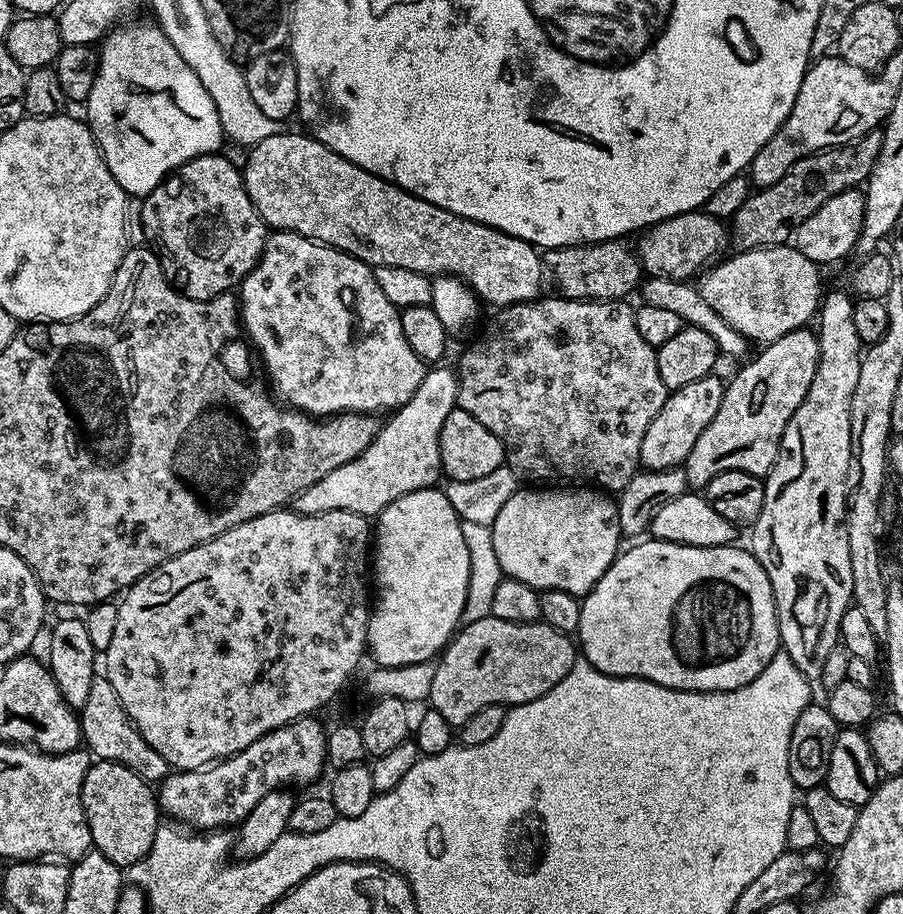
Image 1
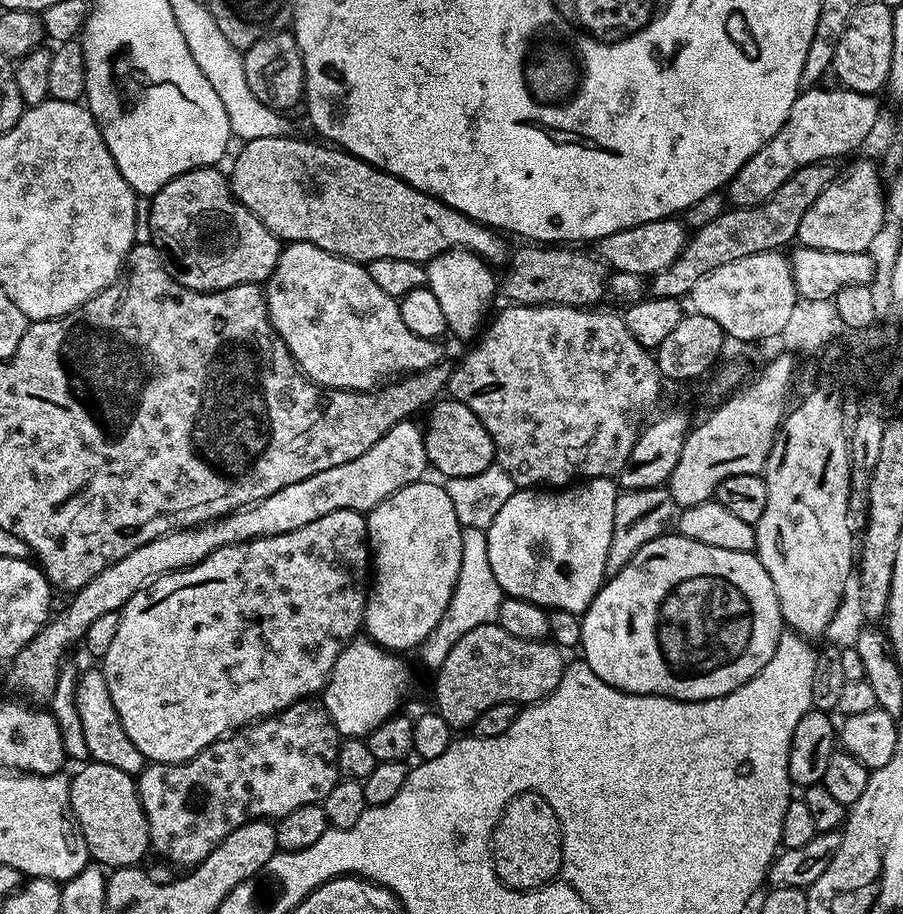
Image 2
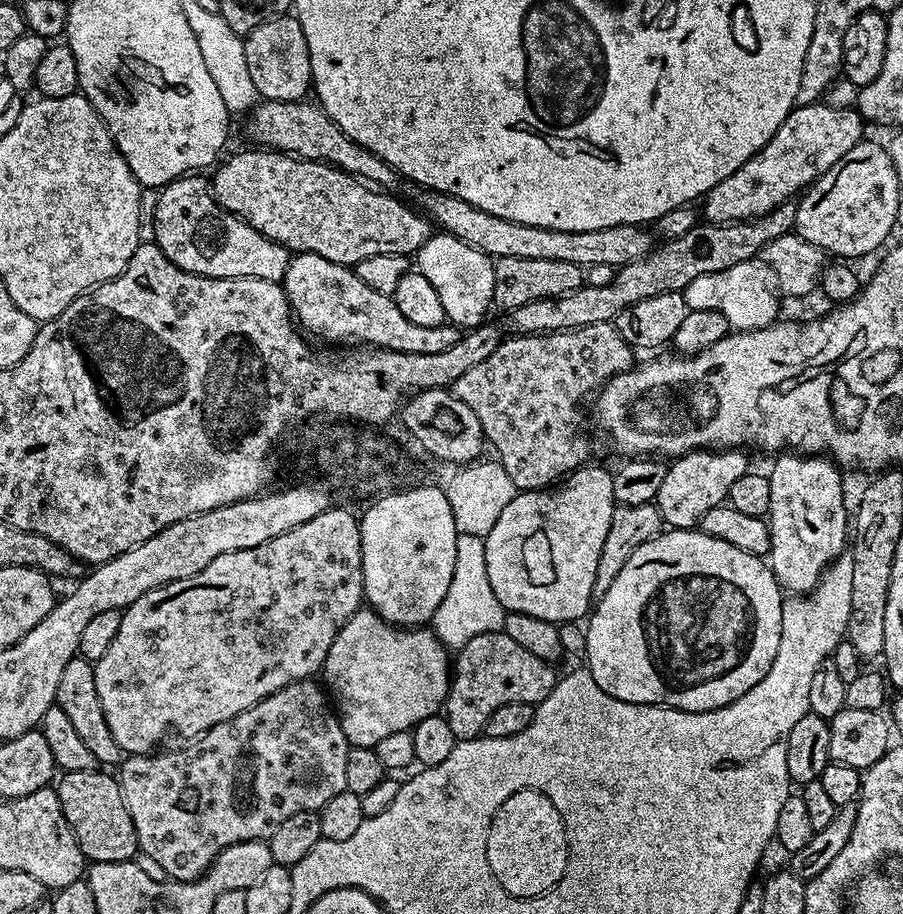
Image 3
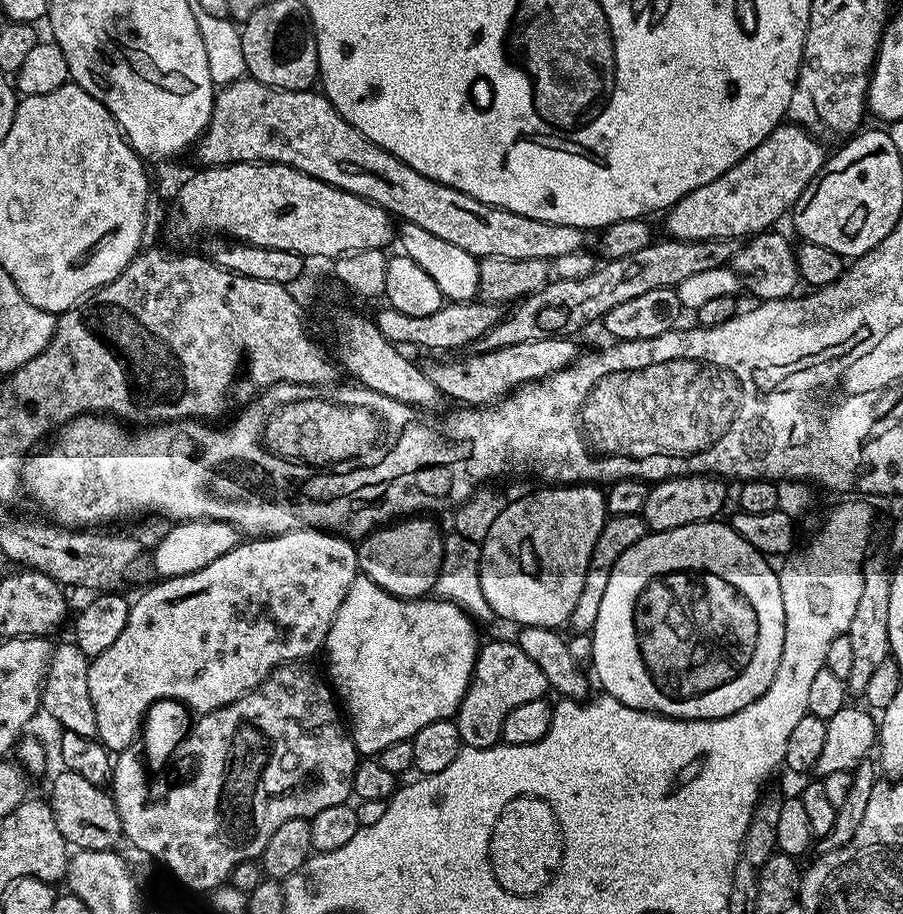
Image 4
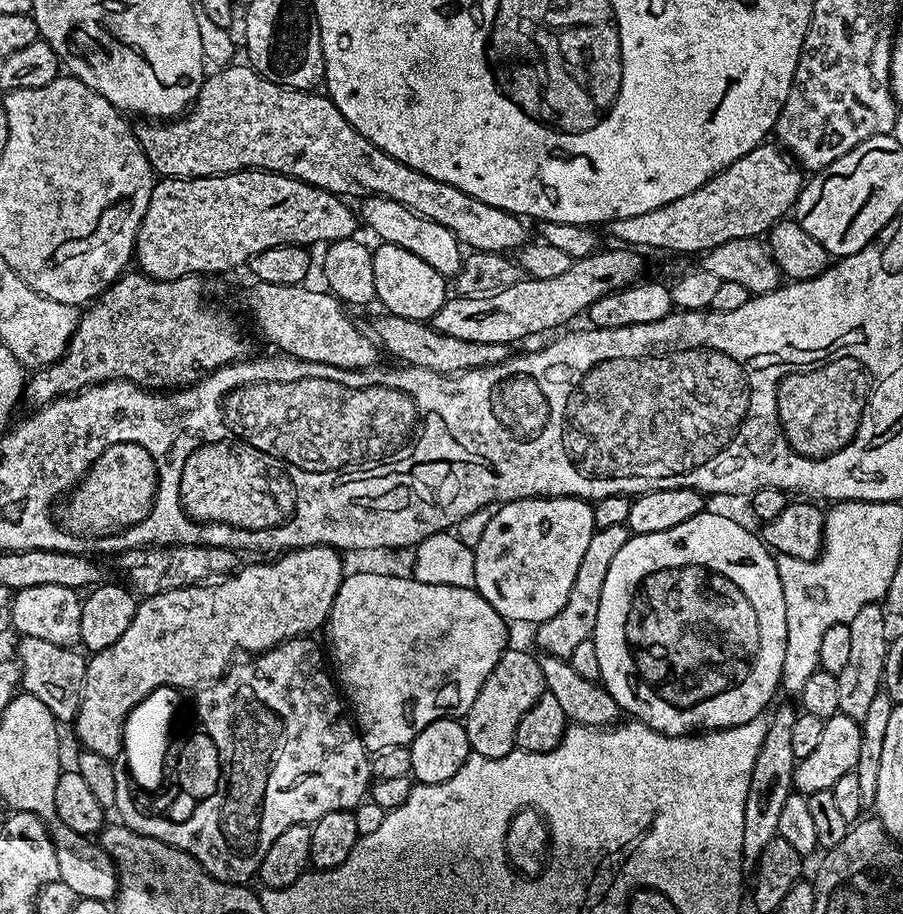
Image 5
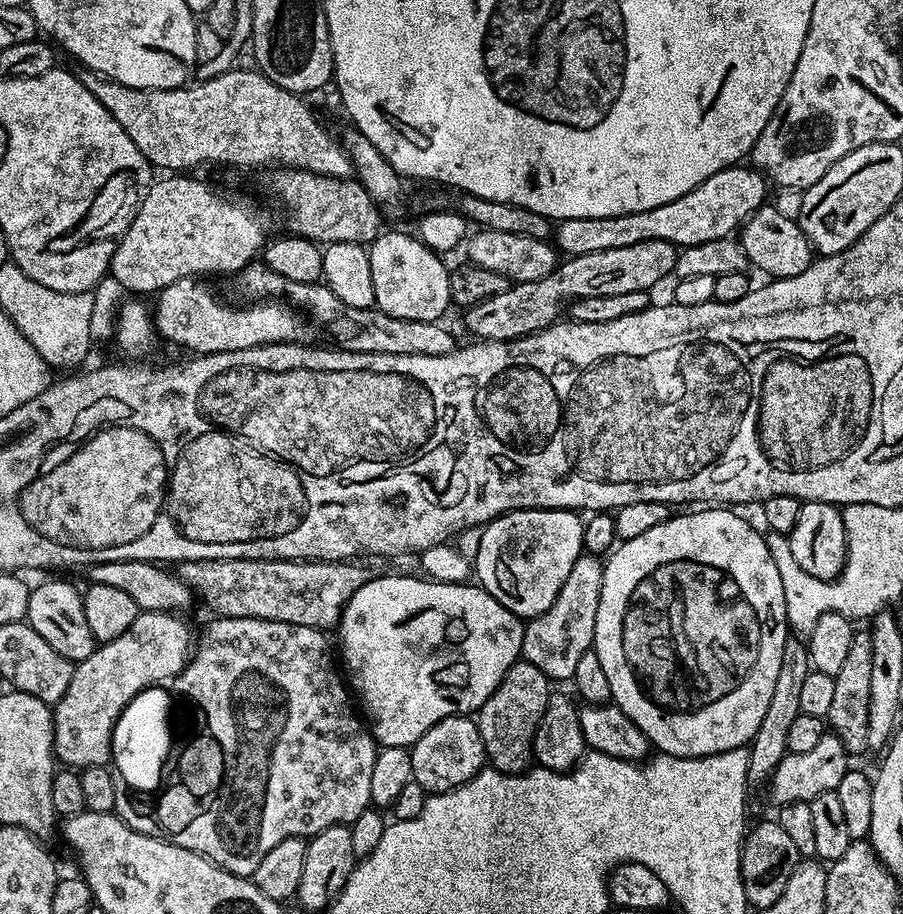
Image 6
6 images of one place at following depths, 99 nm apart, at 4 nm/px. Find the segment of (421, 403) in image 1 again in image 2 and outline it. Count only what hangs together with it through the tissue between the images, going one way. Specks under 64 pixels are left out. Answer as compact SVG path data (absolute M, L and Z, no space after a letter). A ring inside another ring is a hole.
M415 419L398 422L398 426L382 434L382 438L378 438L378 442L374 442L366 454L354 458L354 462L342 462L342 466L310 474L310 478L282 486L282 490L270 494L270 498L262 498L257 504L249 504L246 508L239 508L236 512L211 520L209 524L200 524L197 528L179 528L176 532L154 538L154 542L146 542L146 546L138 546L138 550L130 550L126 558L114 562L89 584L79 588L69 599L72 601L65 606L64 613L61 616L53 615L43 630L14 657L10 664L12 669L8 672L8 684L16 691L13 693L23 694L32 702L51 701L60 666L66 660L64 651L71 644L79 645L83 641L90 622L102 618L102 614L119 612L130 597L148 587L159 576L194 566L214 554L214 550L222 550L247 540L261 540L264 536L286 534L290 530L310 526L310 522L318 522L318 518L338 510L367 514L387 496L393 496L411 484L420 483L425 479L427 472L424 471L429 471L430 465L424 433L421 425L416 423Z

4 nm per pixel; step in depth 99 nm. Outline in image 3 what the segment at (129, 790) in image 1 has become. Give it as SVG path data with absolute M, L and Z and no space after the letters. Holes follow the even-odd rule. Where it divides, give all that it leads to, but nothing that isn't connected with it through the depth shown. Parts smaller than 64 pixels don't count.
M74 770L65 772L55 785L62 802L62 814L74 830L74 838L82 850L85 861L122 862L137 855L136 830L126 808L119 779L108 770Z

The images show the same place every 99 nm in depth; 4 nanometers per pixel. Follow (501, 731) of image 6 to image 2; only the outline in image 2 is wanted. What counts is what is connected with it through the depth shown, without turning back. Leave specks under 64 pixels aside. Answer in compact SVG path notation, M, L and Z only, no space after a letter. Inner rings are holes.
M497 623L478 626L470 630L454 643L453 649L446 654L446 660L440 669L434 672L436 678L435 711L454 730L471 729L472 724L482 714L482 710L490 710L490 706L498 706L498 702L510 702L517 706L527 706L544 700L562 682L562 674L566 667L565 653L547 639L527 640L514 638L510 630L502 630Z

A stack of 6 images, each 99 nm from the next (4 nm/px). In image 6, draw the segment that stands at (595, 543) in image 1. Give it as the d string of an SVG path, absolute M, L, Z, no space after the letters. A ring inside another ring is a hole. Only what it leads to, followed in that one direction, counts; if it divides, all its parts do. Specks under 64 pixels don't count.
M523 508L517 512L505 512L504 515L498 516L496 519L491 520L490 523L483 525L482 546L478 546L478 554L474 561L474 576L479 587L485 588L495 600L502 602L502 606L506 606L506 610L510 610L515 616L521 618L531 618L550 610L554 598L558 598L558 590L562 590L562 582L566 582L566 574L570 574L570 566L574 566L574 562L582 555L584 520L576 516L579 515L575 511L566 508Z

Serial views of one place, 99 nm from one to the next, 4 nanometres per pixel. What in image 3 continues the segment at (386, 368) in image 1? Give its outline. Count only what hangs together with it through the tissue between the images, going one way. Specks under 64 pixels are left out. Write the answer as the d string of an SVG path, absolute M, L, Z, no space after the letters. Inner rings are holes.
M295 253L289 259L282 283L294 319L309 337L356 340L352 342L360 346L389 348L406 354L438 354L454 346L462 335L461 329L447 322L438 326L414 326L414 322L408 321L402 310L398 310L391 296L370 290L349 265L330 262L330 258L322 258L322 254Z

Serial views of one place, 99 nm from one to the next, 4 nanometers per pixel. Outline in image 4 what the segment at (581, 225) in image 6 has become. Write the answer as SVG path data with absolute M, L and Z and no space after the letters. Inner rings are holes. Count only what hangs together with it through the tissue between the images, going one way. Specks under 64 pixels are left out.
M781 122L746 158L742 158L726 174L698 186L667 209L664 228L674 240L751 238L769 231L787 217L798 202L802 190L815 176L826 159L825 145L805 128Z

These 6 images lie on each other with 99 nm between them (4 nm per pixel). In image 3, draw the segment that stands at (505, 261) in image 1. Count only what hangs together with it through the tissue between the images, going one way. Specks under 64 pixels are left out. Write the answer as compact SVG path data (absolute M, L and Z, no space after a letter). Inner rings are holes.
M252 151L256 152L240 152L215 169L216 177L211 177L210 180L212 195L223 208L293 253L313 252L322 254L322 258L330 258L330 262L354 266L362 262L362 258L374 258L374 254L402 254L411 257L433 235L433 225L423 211L416 209L415 212L410 205L403 204L398 197L392 196L396 194L381 190L361 180L359 176L350 176L339 168L318 160L287 156L285 152Z

